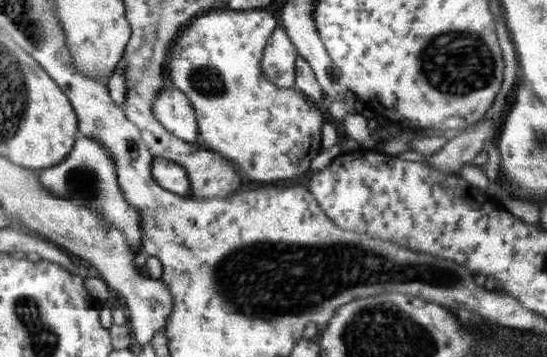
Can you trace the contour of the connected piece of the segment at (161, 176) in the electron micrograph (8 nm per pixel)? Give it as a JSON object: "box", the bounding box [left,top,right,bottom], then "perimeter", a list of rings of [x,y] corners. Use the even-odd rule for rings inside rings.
{"box":[151,157,191,196],"perimeter":[[[153,157],[151,167],[154,180],[164,190],[180,196],[187,196],[191,184],[183,166],[167,158]]]}

